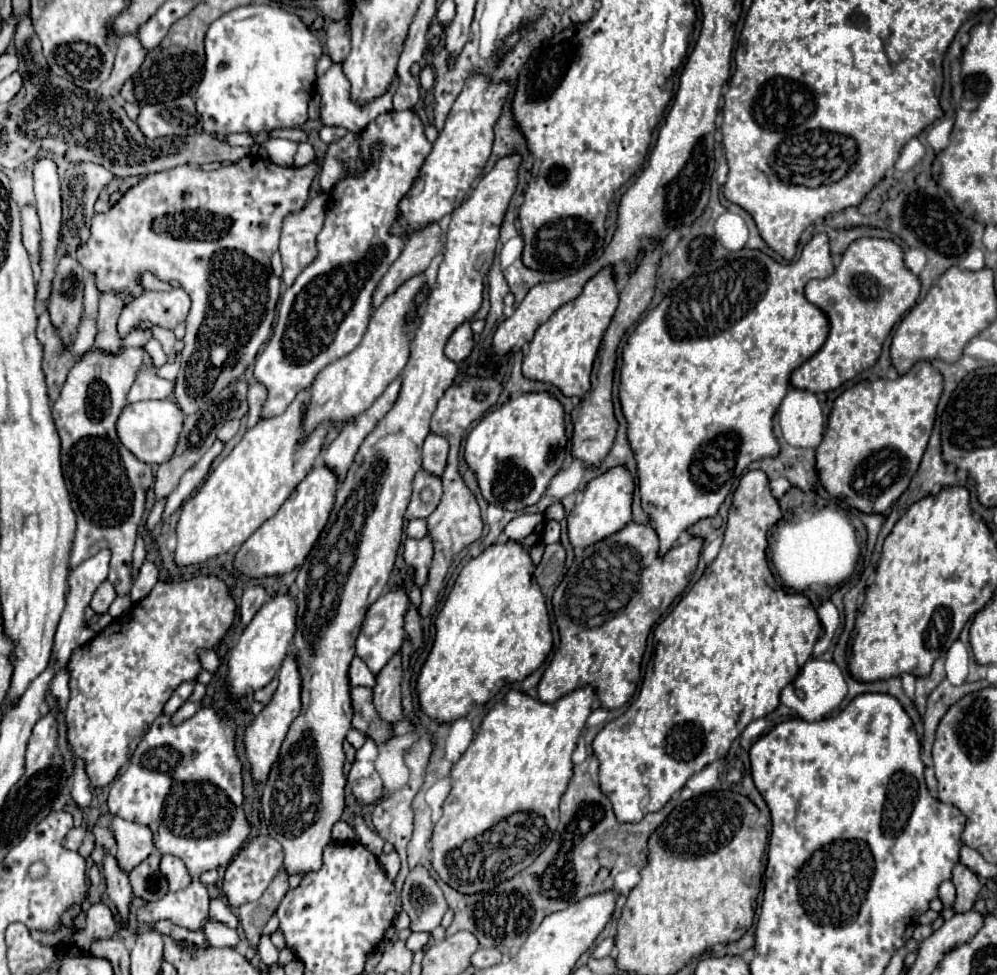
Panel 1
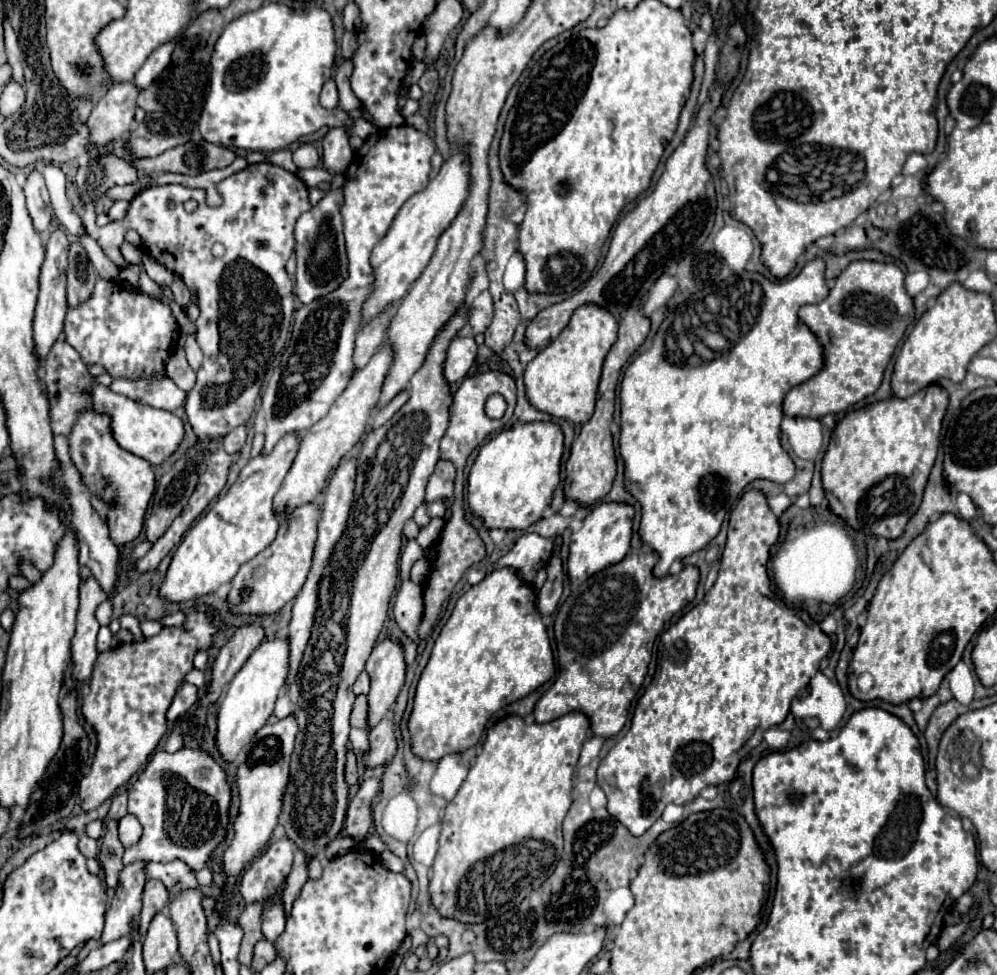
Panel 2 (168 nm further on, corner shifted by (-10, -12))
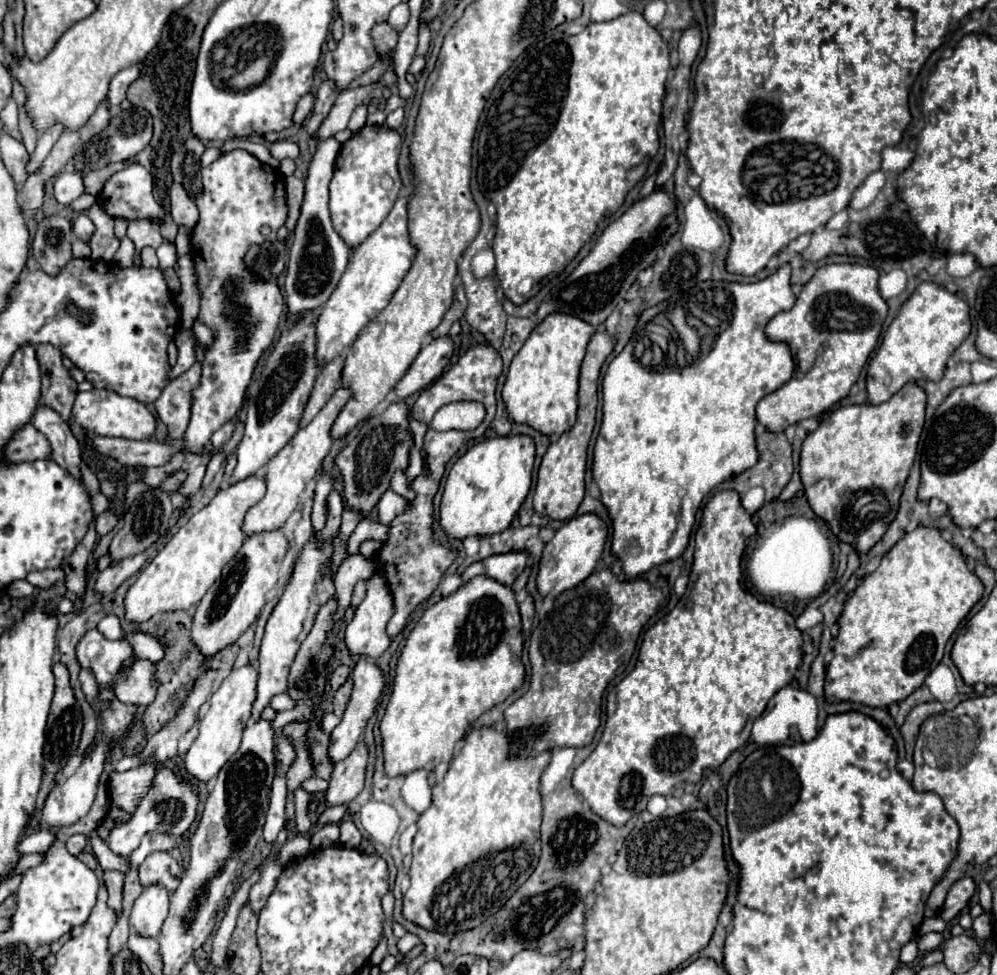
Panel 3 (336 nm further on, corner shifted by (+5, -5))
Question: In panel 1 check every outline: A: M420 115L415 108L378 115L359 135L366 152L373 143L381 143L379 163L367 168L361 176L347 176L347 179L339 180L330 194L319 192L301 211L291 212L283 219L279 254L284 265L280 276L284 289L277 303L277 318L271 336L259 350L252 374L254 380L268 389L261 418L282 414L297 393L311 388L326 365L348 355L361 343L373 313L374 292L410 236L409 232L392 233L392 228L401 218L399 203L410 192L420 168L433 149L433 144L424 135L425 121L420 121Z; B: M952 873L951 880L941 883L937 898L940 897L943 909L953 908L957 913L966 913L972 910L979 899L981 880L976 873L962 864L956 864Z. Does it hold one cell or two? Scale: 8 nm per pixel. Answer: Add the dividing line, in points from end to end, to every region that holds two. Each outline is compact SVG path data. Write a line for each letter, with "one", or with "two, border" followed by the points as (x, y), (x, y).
A: two, border (329, 194), (324, 219), (316, 236), (316, 254), (296, 276), (292, 284), (284, 287)
B: two, border (950, 880), (954, 885), (953, 907)

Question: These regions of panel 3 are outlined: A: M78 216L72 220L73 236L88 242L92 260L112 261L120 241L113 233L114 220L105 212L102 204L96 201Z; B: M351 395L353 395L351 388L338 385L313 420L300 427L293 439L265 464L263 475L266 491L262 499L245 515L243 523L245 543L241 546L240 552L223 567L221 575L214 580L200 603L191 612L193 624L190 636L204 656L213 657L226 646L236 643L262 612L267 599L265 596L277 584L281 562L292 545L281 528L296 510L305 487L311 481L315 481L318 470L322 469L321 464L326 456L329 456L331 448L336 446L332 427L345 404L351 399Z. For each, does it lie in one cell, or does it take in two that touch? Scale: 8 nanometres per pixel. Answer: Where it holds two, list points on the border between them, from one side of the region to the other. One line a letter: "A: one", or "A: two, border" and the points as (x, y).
A: two, border (86, 211), (95, 227), (88, 241)
B: two, border (280, 528), (258, 531), (246, 537)

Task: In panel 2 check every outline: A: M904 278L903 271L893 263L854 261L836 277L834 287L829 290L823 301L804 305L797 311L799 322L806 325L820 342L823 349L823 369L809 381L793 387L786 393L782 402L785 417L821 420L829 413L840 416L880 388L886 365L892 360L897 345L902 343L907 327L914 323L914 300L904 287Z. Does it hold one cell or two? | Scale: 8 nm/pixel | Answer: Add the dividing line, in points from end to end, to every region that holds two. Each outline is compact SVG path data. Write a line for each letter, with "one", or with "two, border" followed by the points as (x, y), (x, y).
A: one

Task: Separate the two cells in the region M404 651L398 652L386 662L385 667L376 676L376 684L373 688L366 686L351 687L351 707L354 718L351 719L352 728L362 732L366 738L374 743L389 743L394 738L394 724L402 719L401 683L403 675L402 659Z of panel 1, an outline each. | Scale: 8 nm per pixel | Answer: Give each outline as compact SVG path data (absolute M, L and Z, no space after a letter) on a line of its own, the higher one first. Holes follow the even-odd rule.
M404 651L398 652L386 662L376 676L373 687L373 703L379 718L387 723L398 723L402 719L401 683L403 675L402 659Z
M352 686L351 707L354 711L354 718L351 719L353 729L362 732L366 738L372 739L378 745L393 740L394 724L379 718L373 703L373 688Z

